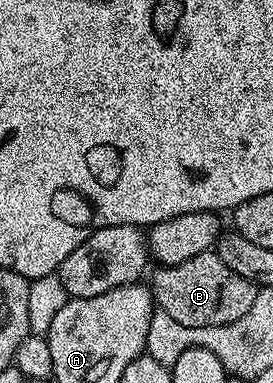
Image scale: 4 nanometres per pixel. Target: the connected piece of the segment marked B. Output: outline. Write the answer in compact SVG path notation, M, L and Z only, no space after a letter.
M209 250L186 262L157 267L150 291L159 311L188 328L211 328L213 324L232 324L250 310L254 285L251 280L234 274Z

